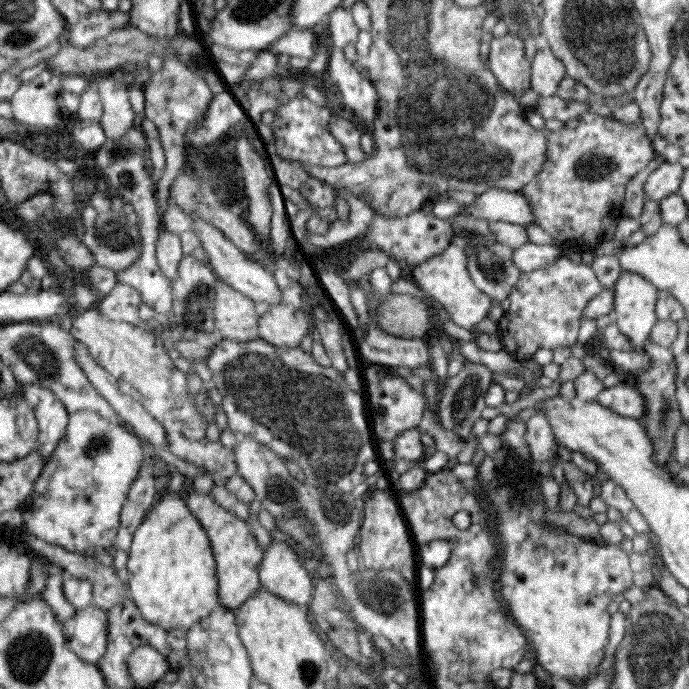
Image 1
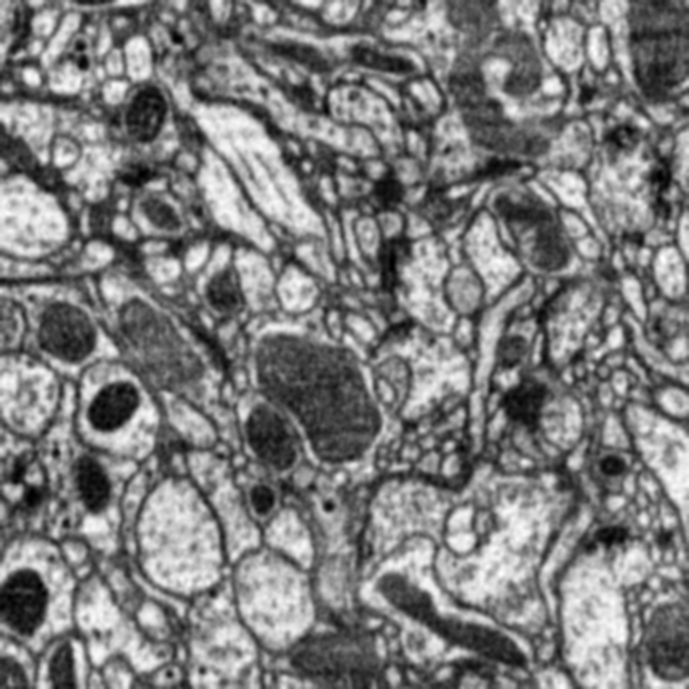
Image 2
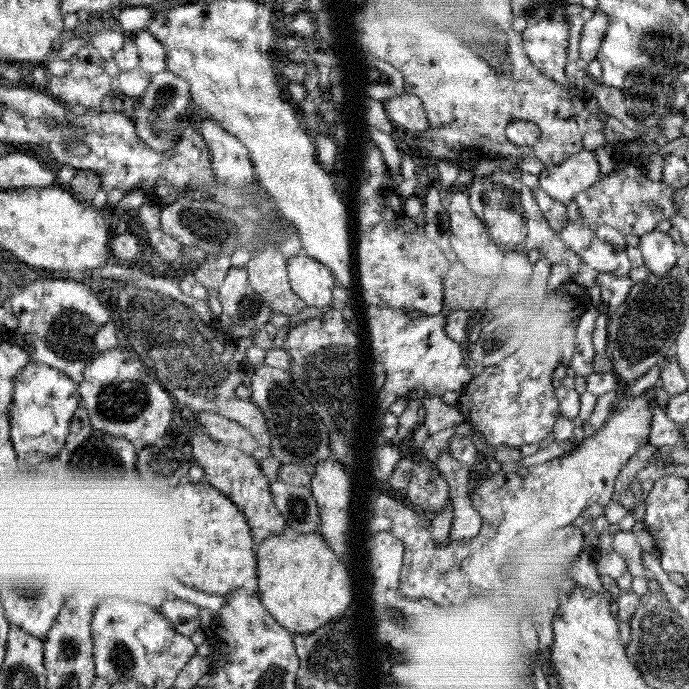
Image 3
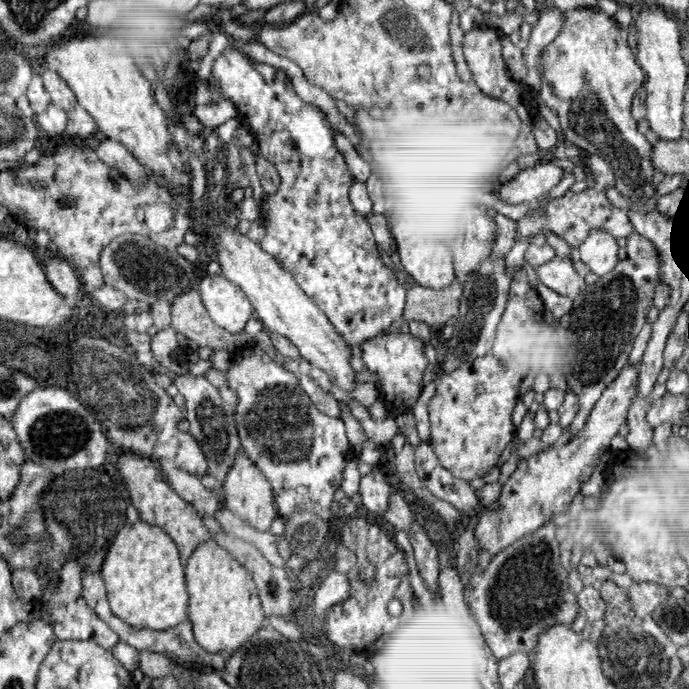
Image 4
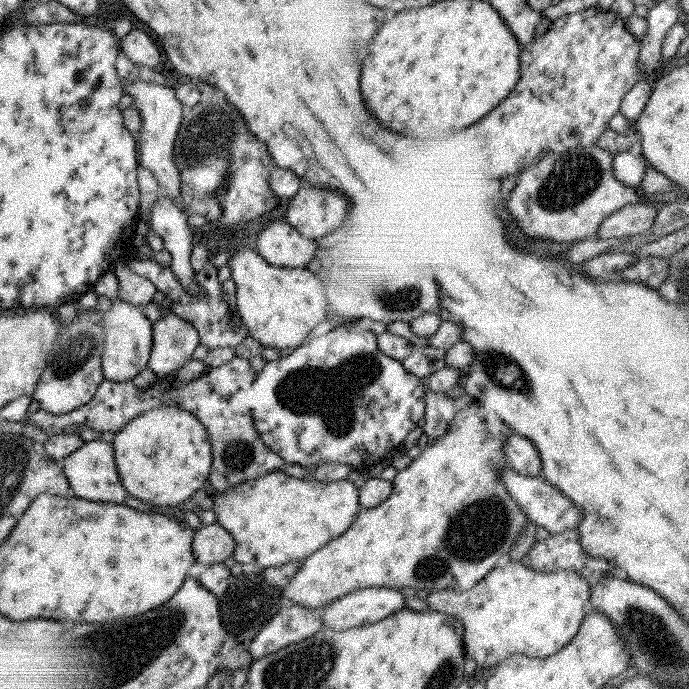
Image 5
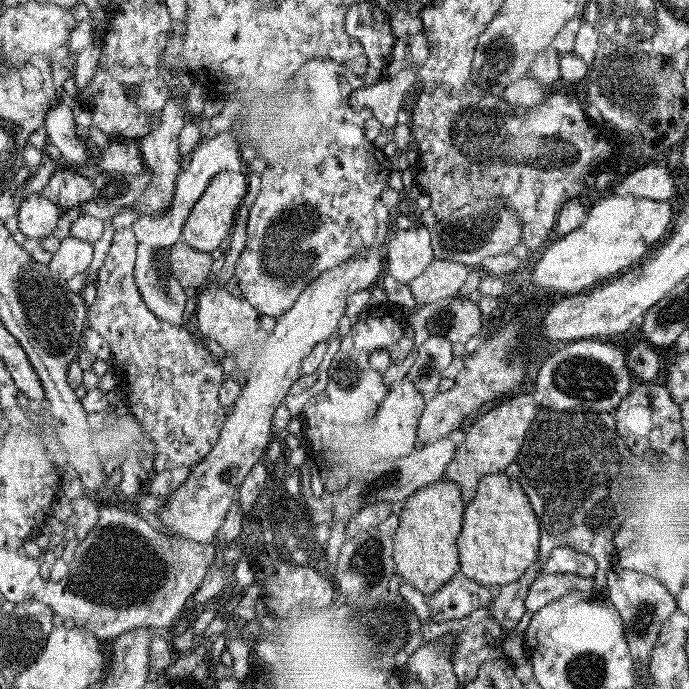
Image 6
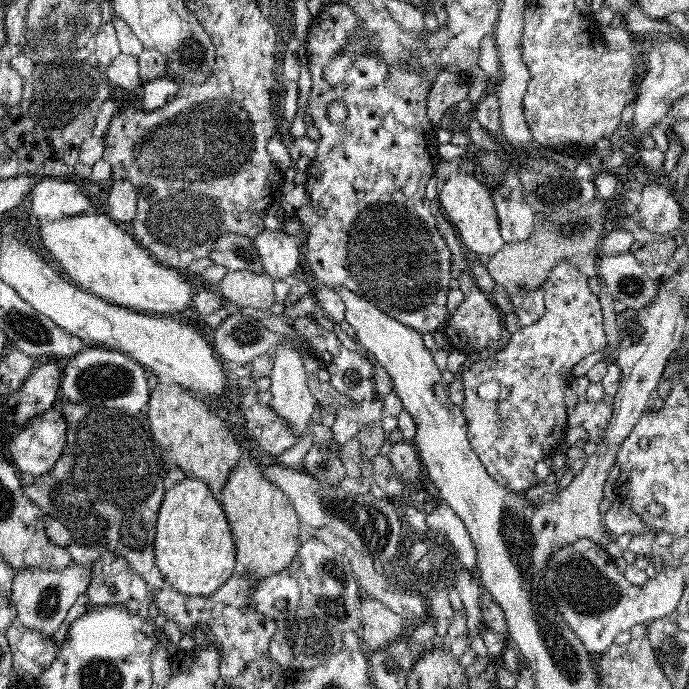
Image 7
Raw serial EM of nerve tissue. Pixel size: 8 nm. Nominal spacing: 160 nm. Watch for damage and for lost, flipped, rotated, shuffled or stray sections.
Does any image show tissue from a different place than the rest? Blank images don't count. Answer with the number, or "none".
5

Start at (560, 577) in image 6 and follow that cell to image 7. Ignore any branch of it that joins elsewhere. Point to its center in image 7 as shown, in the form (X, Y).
(223, 620)

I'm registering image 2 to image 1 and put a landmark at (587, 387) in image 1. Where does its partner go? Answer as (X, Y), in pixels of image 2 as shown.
(625, 375)

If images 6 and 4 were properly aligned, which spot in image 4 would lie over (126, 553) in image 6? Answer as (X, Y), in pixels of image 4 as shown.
(521, 580)

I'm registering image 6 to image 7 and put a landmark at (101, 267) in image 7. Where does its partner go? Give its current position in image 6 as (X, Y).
(591, 260)

